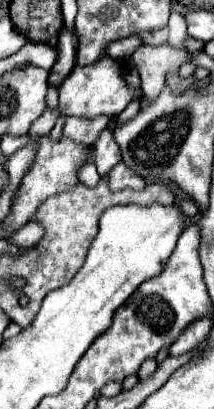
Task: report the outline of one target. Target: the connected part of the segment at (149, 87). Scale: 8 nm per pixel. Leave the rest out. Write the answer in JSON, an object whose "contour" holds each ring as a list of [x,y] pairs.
{"contour":[[[139,46],[133,52],[135,68],[141,76],[141,90],[143,98],[155,98],[157,92],[163,88],[165,74],[181,66],[183,62],[191,60],[191,54],[185,54],[185,50],[177,50],[173,46]]]}

